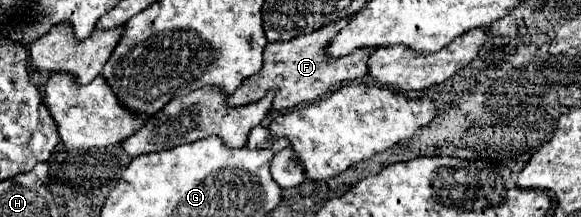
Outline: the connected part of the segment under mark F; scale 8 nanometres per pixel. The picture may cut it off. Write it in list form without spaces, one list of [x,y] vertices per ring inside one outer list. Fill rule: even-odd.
[[[343,18],[341,22],[331,22],[323,26],[321,30],[315,30],[313,34],[303,34],[297,36],[289,42],[271,42],[265,46],[263,52],[263,68],[259,74],[249,76],[231,96],[229,104],[233,106],[245,106],[251,102],[261,100],[269,90],[277,88],[277,94],[287,94],[289,96],[289,108],[295,108],[299,104],[313,102],[317,98],[323,98],[331,90],[335,90],[339,84],[351,82],[351,80],[361,80],[367,76],[367,60],[375,48],[359,48],[347,56],[341,58],[331,58],[327,56],[327,46],[331,44],[333,36],[347,26],[349,18]]]

